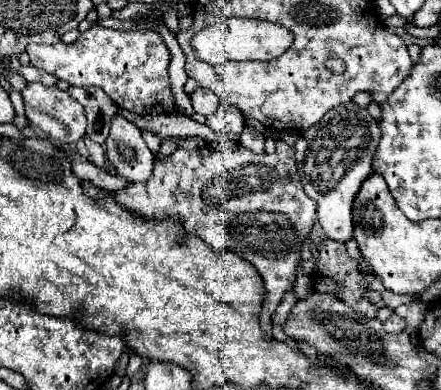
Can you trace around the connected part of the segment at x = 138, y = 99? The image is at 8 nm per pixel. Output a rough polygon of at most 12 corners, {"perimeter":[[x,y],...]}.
{"perimeter":[[95,24],[35,68],[147,118],[177,110],[157,32]]}

